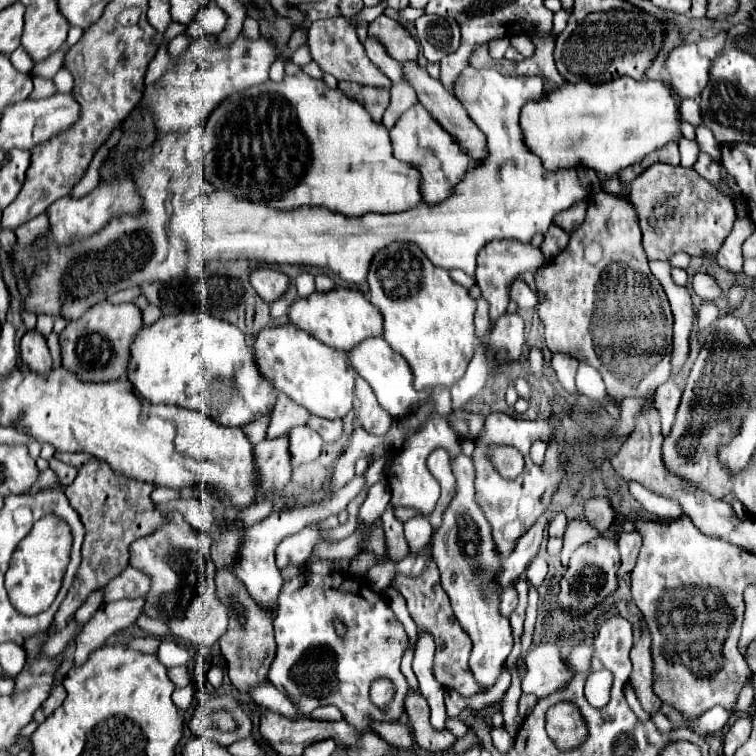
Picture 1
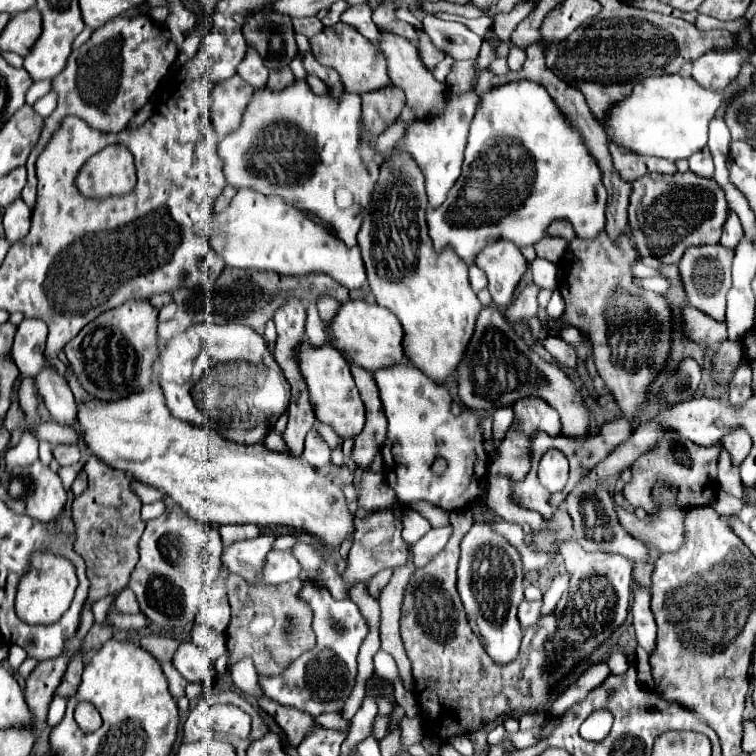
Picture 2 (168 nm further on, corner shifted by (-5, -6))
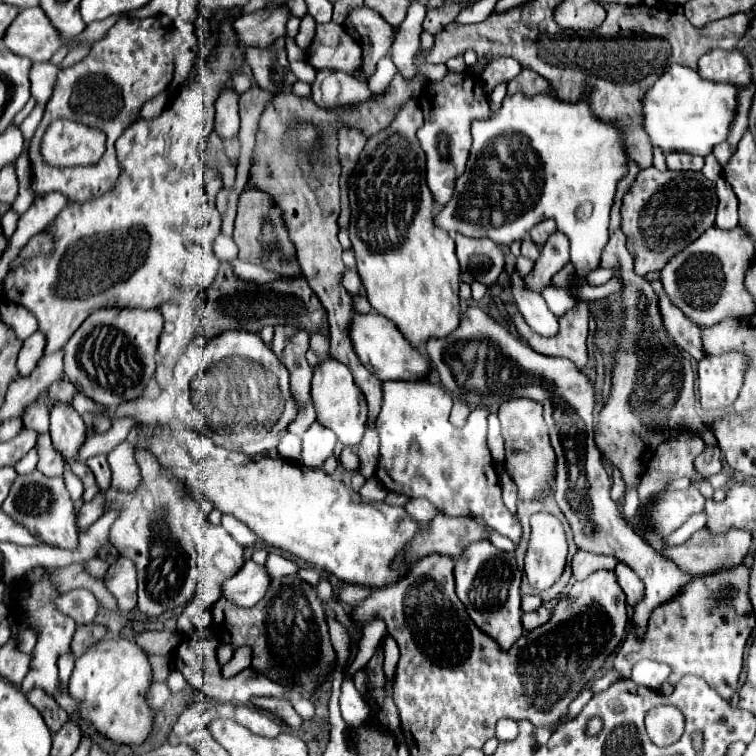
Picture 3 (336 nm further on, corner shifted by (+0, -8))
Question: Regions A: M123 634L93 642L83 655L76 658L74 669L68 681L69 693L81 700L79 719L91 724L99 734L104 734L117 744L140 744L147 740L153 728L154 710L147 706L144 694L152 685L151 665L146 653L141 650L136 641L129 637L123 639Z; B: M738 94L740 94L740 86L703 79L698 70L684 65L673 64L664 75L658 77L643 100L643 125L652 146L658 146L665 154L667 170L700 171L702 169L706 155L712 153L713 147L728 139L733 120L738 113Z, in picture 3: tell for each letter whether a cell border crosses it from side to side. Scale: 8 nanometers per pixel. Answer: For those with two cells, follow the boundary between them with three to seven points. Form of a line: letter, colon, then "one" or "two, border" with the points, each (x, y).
A: one
B: two, border (665, 154), (668, 151), (676, 150), (688, 151), (691, 154), (698, 154), (704, 157)

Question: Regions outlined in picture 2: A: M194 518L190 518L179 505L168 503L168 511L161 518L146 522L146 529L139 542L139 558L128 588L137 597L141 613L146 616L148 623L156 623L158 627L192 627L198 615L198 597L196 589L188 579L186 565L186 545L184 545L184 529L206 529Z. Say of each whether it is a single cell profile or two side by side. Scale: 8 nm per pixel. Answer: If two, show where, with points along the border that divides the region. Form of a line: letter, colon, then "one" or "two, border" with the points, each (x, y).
A: one

